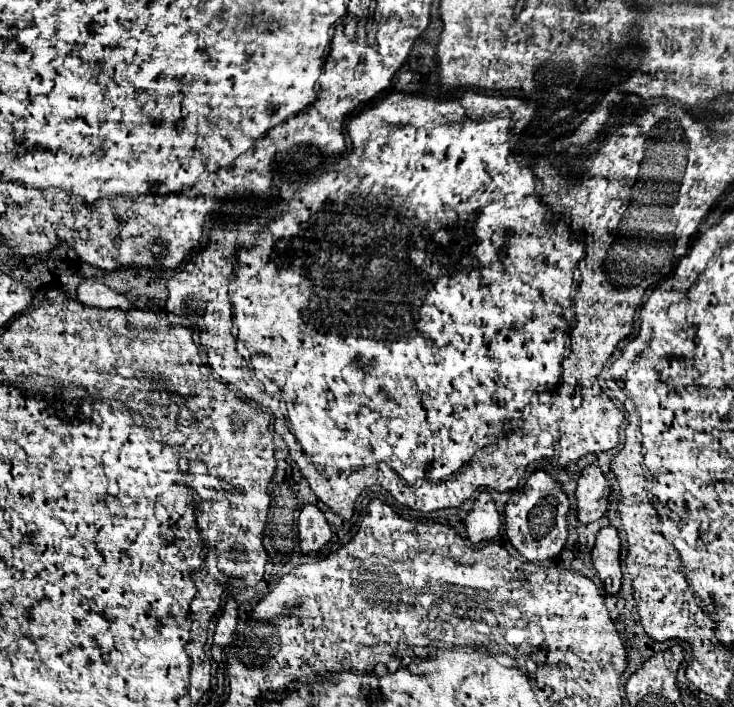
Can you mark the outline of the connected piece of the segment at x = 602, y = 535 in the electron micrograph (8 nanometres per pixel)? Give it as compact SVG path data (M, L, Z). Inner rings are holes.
M614 527L600 529L596 537L596 545L592 549L592 563L598 571L600 581L608 595L616 595L622 585L622 571L620 571L620 539Z

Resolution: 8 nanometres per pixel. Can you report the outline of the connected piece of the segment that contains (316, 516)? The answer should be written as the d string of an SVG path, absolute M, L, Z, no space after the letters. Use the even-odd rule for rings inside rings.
M306 505L298 519L298 535L300 535L300 549L304 555L318 553L332 537L332 531L322 515L322 511L314 505Z

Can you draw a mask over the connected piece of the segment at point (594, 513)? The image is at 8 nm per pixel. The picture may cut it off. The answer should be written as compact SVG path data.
M596 465L584 467L576 487L576 515L582 523L598 521L610 503L608 479Z

